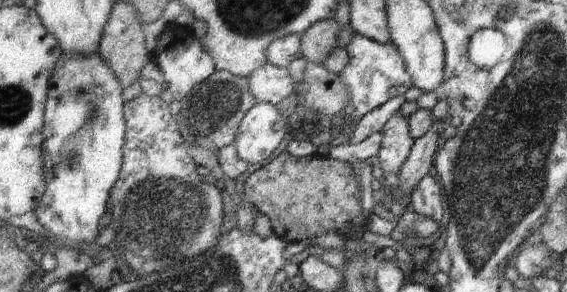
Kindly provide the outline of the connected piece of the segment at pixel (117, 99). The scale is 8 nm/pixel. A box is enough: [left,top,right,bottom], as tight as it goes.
[36,51,127,247]

